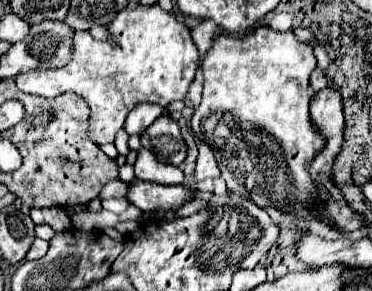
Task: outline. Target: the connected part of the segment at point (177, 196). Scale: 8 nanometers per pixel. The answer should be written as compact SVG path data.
M133 178L127 188L125 196L133 206L137 206L141 212L165 212L165 210L177 210L183 202L193 198L193 190L187 186L163 186L145 182L139 178Z

